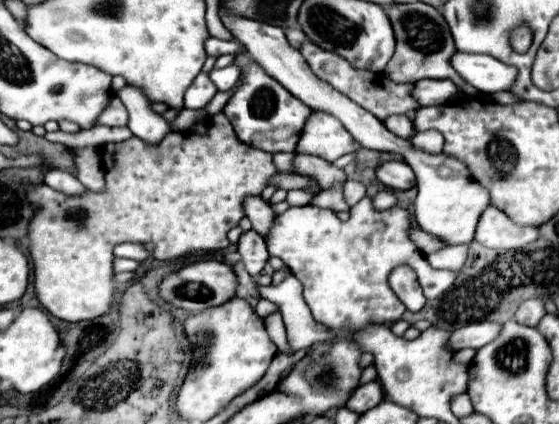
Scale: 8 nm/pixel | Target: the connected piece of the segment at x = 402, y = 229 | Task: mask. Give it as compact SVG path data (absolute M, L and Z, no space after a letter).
M364 197L360 203L352 207L350 219L340 221L334 211L320 209L312 205L290 207L282 215L278 215L266 235L266 245L270 255L280 257L292 271L292 275L304 285L304 301L308 303L314 319L330 329L340 327L364 327L366 323L392 323L401 318L406 311L404 304L392 293L388 285L388 273L398 265L410 265L418 281L424 289L426 299L436 299L448 287L452 287L452 279L456 279L456 271L436 271L428 265L426 257L416 249L416 245L408 239L408 213L402 207L392 207L386 211L376 211L372 207L372 199Z

